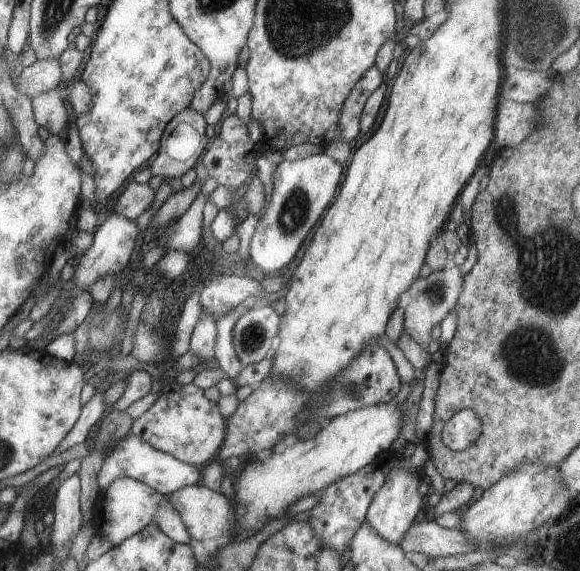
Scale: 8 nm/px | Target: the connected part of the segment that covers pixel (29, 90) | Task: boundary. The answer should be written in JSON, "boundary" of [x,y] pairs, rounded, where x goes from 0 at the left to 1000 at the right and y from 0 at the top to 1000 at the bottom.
{"boundary":[[[102,103],[64,105],[40,119],[28,140],[31,158],[52,172],[109,151],[109,130]]]}

